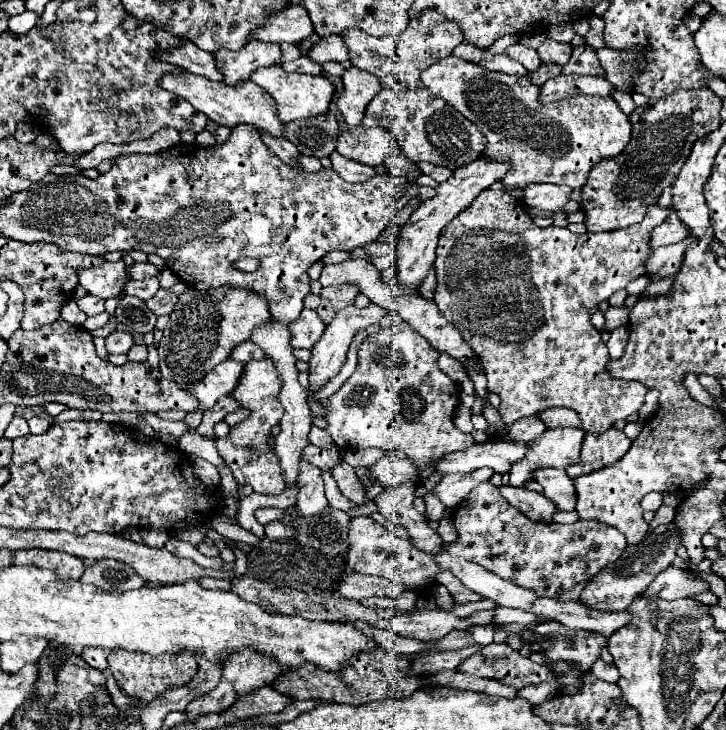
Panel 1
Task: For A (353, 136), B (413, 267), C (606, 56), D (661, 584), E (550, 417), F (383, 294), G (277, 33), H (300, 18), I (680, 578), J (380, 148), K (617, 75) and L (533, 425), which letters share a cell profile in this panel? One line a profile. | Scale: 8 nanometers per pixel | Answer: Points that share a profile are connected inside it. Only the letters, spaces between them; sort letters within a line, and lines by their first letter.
A J
B
C K
D I
E
F
G H
L

